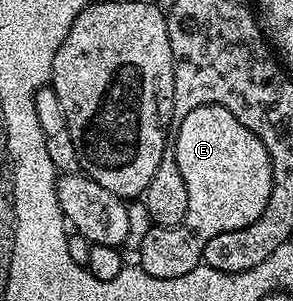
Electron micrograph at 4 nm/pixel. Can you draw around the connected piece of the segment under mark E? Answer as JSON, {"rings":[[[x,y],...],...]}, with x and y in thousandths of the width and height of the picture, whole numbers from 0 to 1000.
{"rings":[[[741,346],[676,352],[608,405],[604,425],[614,429],[594,439],[594,515],[635,618],[642,694],[611,744],[519,751],[485,791],[471,887],[526,924],[621,924],[621,910],[648,910],[648,897],[693,867],[703,804],[761,771],[795,771],[863,744],[881,711],[908,698],[928,628],[928,542],[922,512],[908,512],[908,485],[894,485],[887,462],[840,432],[840,419],[812,405],[785,365]]]}

